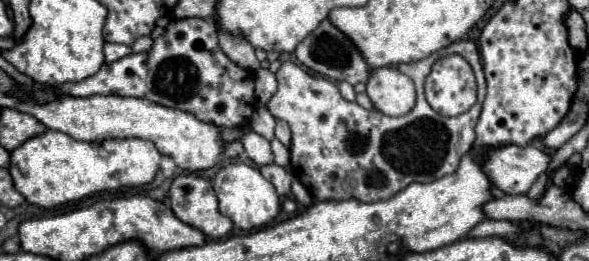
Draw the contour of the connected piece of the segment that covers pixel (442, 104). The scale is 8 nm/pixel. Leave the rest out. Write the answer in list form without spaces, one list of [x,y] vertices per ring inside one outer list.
[[[461,56],[437,60],[425,82],[425,96],[439,114],[467,112],[477,100],[477,84],[469,62]]]

